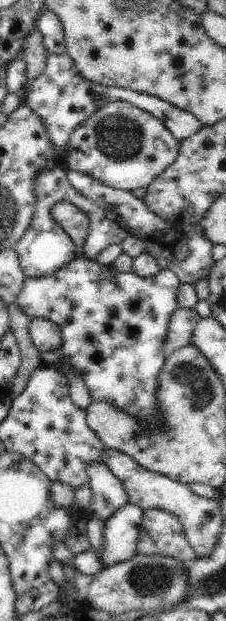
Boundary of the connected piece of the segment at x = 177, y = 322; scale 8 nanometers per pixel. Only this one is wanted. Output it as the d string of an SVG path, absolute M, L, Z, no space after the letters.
M181 307L175 309L169 320L163 352L169 356L176 350L187 346L190 343L191 334L193 334L195 326L201 319L195 309L187 310Z

